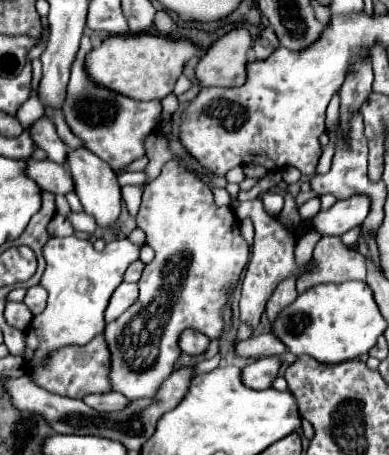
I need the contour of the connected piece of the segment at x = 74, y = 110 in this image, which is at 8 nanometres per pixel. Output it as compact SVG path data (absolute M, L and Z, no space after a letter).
M81 39L81 49L77 53L77 61L71 69L71 79L67 87L67 99L63 105L63 115L71 131L85 141L85 147L93 151L97 157L101 157L105 163L111 165L111 169L117 173L123 165L129 165L131 161L145 155L143 139L149 131L155 127L155 119L161 113L159 101L133 101L129 97L123 97L119 93L111 93L107 89L101 89L99 85L93 85L83 69L83 59L91 51L91 39Z

